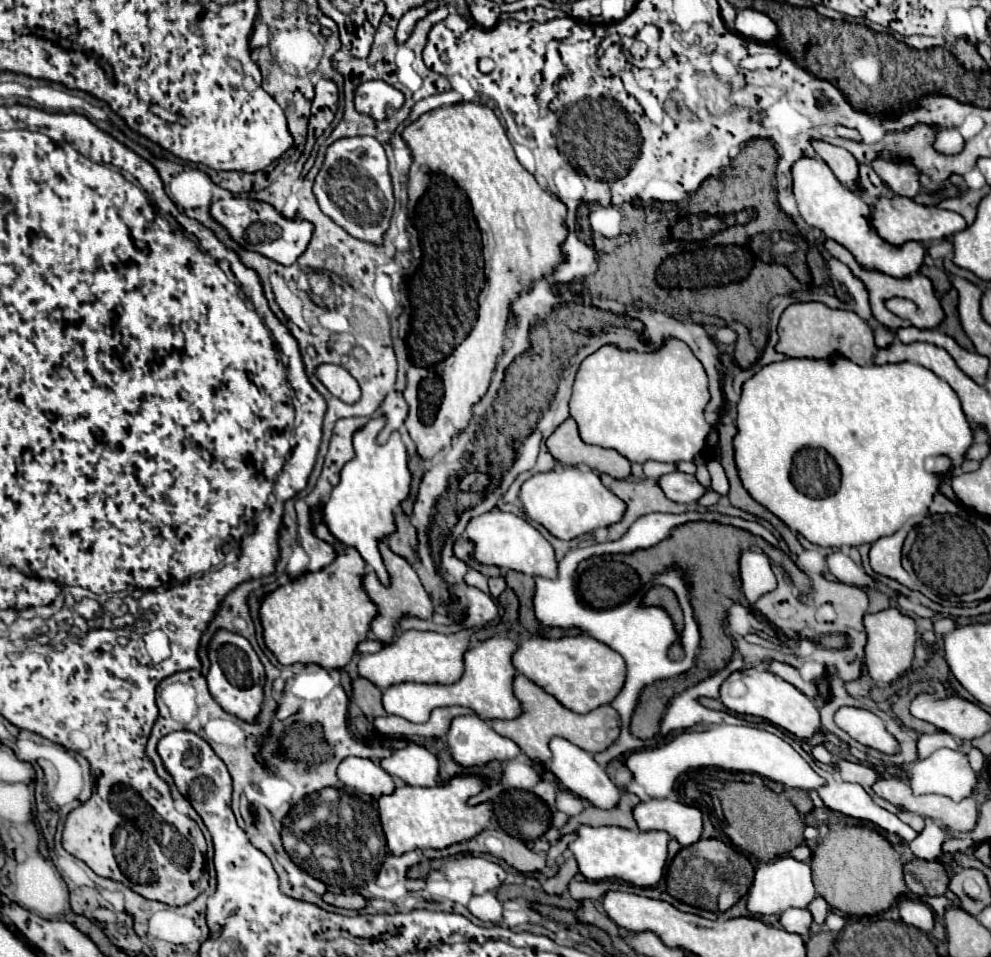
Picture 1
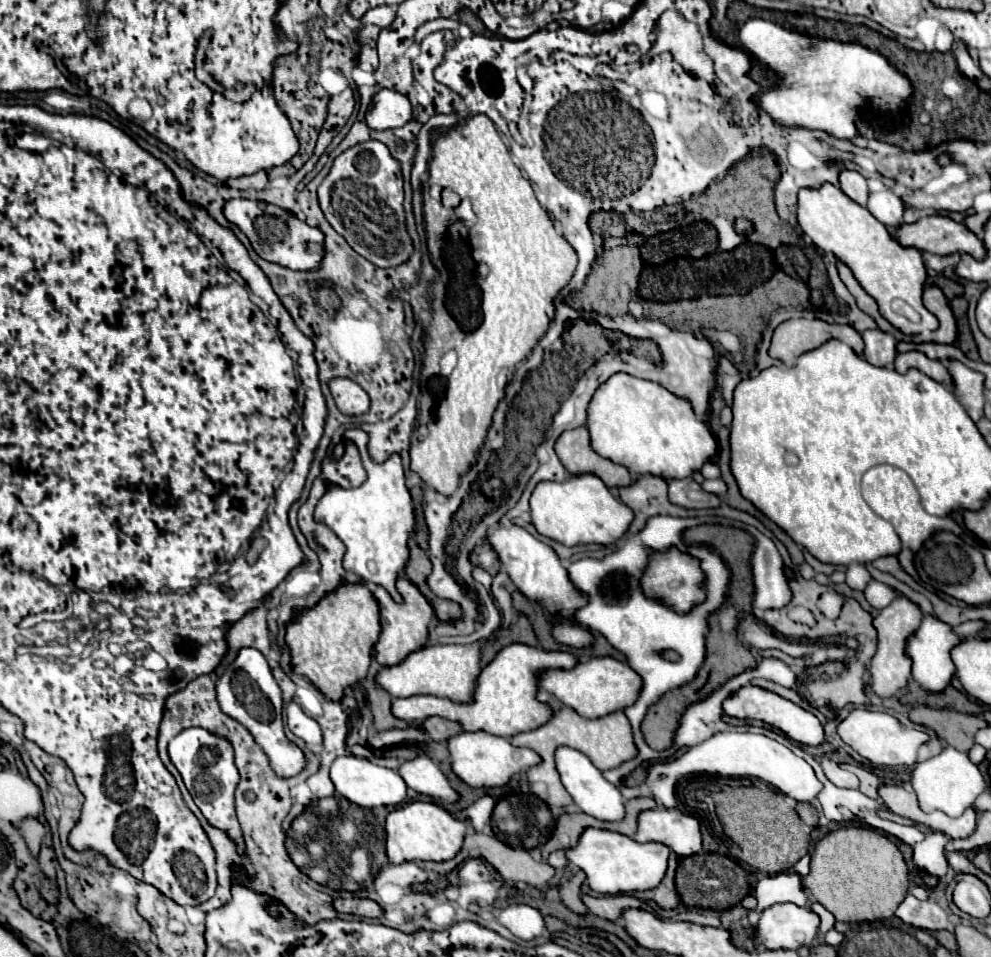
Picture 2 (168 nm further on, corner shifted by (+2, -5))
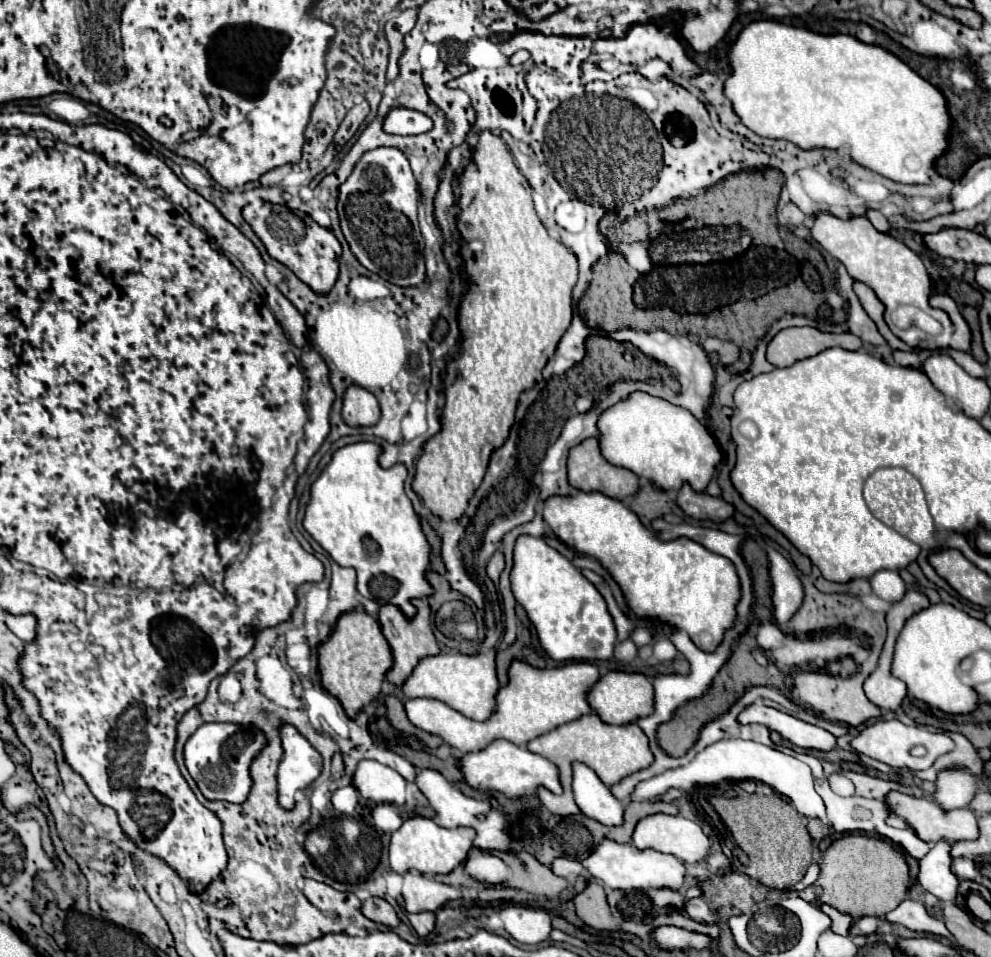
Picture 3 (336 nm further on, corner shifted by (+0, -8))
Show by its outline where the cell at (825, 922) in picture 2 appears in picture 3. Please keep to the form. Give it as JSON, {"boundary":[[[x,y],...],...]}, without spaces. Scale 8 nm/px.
{"boundary":[[[821,904],[821,906],[819,906],[819,910],[821,910],[821,912],[825,912],[825,914],[833,920],[833,922],[831,922],[831,932],[847,936],[847,930],[851,928],[853,918],[849,918],[847,914],[841,914],[839,910],[833,910],[833,908],[831,908],[831,906],[827,906],[827,904]]]}

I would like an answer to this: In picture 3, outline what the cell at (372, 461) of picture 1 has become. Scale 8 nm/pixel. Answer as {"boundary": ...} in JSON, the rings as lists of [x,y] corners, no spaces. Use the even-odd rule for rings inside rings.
{"boundary":[[[353,442],[339,448],[311,486],[311,502],[303,518],[303,528],[339,566],[353,566],[357,570],[359,594],[379,604],[393,602],[405,616],[413,616],[415,606],[409,600],[433,592],[425,580],[425,572],[429,570],[429,544],[419,516],[403,490],[407,468],[395,464],[383,470],[377,464],[379,452],[381,448],[373,442]],[[365,538],[377,544],[377,554],[365,550]],[[387,582],[393,590],[387,590]]]}

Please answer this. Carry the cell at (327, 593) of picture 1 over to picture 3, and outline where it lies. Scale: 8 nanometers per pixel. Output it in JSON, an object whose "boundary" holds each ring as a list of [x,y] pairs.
{"boundary":[[[365,610],[343,612],[337,618],[329,638],[317,646],[317,658],[321,686],[341,702],[349,718],[355,718],[365,704],[377,698],[383,676],[393,664],[391,648],[381,634],[381,624]]]}

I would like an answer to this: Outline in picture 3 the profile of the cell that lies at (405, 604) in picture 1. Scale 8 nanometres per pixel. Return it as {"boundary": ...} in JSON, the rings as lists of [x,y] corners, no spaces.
{"boundary":[[[413,600],[413,606],[417,608],[417,614],[413,618],[407,618],[397,606],[393,604],[383,604],[379,608],[379,622],[385,640],[391,646],[393,652],[393,666],[387,670],[387,680],[401,686],[403,680],[413,672],[417,662],[425,656],[435,656],[439,654],[439,646],[435,640],[435,634],[431,630],[431,608],[425,600]]]}

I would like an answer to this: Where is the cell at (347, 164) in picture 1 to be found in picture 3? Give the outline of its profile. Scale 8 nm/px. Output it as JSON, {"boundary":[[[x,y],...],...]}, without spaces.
{"boundary":[[[385,146],[365,152],[337,192],[339,226],[355,258],[391,284],[419,286],[425,280],[425,244],[417,222],[417,180],[405,154]]]}

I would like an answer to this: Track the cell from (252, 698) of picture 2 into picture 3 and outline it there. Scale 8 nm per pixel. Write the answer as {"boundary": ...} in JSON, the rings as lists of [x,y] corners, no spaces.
{"boundary":[[[281,724],[279,736],[283,748],[283,758],[277,770],[279,804],[289,810],[297,792],[321,774],[321,754],[291,724]]]}

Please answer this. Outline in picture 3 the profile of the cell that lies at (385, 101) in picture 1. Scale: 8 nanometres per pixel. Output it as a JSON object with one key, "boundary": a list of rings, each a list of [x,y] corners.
{"boundary":[[[403,106],[391,108],[383,120],[383,130],[387,134],[401,134],[401,136],[423,134],[431,130],[431,126],[433,122],[425,114],[411,108],[403,108]]]}

